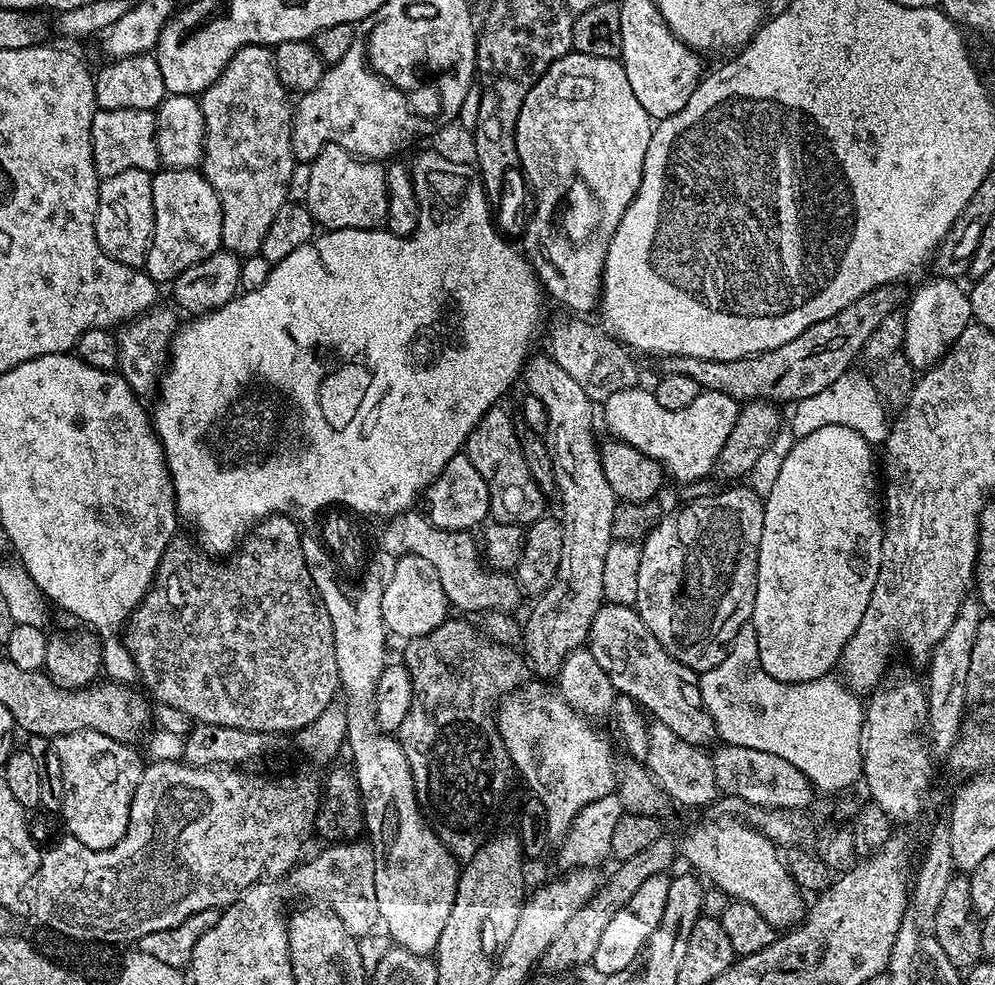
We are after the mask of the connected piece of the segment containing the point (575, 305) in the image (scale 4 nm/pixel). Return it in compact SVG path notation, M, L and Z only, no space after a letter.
M571 51L549 66L548 72L538 78L530 94L526 94L526 102L522 102L516 126L516 159L526 179L540 180L540 188L544 188L544 192L534 198L534 215L524 229L522 240L528 243L526 255L545 293L558 303L573 308L576 311L573 313L588 314L584 312L591 308L593 311L599 305L604 283L604 259L600 256L600 244L588 244L588 248L580 248L580 252L576 252L576 248L568 248L568 244L552 244L552 248L543 246L543 238L550 228L548 223L554 220L552 200L556 200L556 184L560 184L564 176L588 176L588 184L592 184L592 192L600 196L600 208L604 208L600 240L611 240L618 222L622 222L622 214L626 214L630 202L638 194L653 127L652 117L638 103L634 90L630 90L626 70L619 59L594 58L590 54Z

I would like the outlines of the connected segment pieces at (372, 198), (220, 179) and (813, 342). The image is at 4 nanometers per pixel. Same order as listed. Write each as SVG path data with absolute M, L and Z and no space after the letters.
M328 144L307 165L308 181L304 184L303 203L317 225L324 230L338 228L374 228L379 229L388 218L388 187L386 172L379 163L357 158L342 146Z
M247 44L230 58L222 74L204 92L199 93L200 110L204 119L204 177L214 186L222 206L221 245L241 258L259 253L267 231L279 208L289 199L288 183L298 161L292 152L293 101L284 83L278 78L276 58L271 47Z
M890 284L870 290L862 298L850 302L838 314L826 318L822 322L814 322L798 338L786 342L786 346L778 346L774 350L759 352L756 356L743 356L737 360L707 360L706 358L690 358L689 356L665 356L659 361L660 372L667 374L686 374L686 378L694 378L705 392L717 392L734 398L737 402L749 400L770 400L795 402L802 398L810 398L810 394L818 394L818 390L826 390L838 378L849 371L848 368L864 351L870 334L882 326L882 318L893 315L896 308L897 289Z

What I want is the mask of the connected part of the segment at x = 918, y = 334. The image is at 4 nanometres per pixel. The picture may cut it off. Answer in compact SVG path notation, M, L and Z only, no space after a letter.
M932 278L932 281L929 284L924 284L920 289L917 290L916 293L912 296L912 320L910 316L910 326L905 327L904 330L904 342L902 345L902 354L906 357L909 363L912 364L913 368L916 370L927 370L932 367L934 364L940 363L940 358L945 356L948 353L949 348L951 348L952 344L956 341L957 338L962 334L962 330L966 330L968 325L973 323L974 317L972 315L972 301L970 299L969 293L967 291L964 292L959 288L959 283L956 280L945 280L943 278Z

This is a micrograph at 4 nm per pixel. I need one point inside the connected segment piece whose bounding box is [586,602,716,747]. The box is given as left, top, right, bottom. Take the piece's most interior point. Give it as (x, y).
(638, 666)

